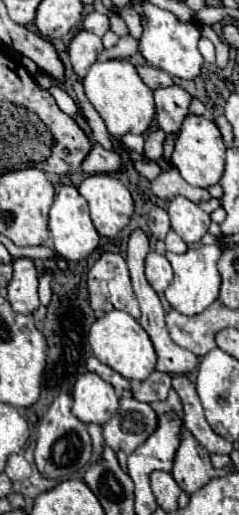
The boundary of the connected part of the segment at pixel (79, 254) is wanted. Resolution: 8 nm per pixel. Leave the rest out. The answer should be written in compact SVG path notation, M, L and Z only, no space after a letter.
M63 186L59 190L59 194L55 196L55 202L53 202L51 212L49 212L49 230L51 230L55 250L65 260L83 260L99 244L99 234L97 234L97 230L95 230L95 226L91 222L87 200L77 192L75 186Z

